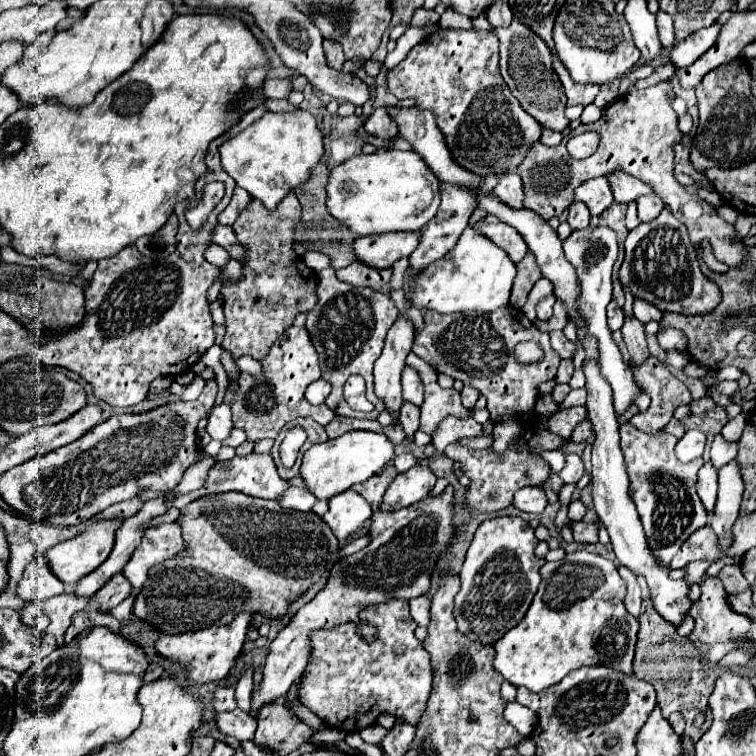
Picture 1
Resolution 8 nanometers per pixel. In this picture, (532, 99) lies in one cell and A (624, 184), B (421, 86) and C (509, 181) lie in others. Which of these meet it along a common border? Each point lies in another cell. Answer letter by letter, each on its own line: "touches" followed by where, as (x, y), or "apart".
A: apart
B: touches (509, 87)
C: apart

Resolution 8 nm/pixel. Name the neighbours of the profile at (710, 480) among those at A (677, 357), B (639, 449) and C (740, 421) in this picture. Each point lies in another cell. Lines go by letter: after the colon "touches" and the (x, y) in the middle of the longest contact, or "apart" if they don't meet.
A: apart
B: touches (697, 492)
C: apart

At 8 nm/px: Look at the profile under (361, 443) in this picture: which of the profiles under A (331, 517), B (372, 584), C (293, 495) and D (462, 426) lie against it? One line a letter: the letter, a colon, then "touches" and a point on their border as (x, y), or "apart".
A: touches (338, 493)
B: touches (371, 476)
C: touches (312, 493)
D: apart

